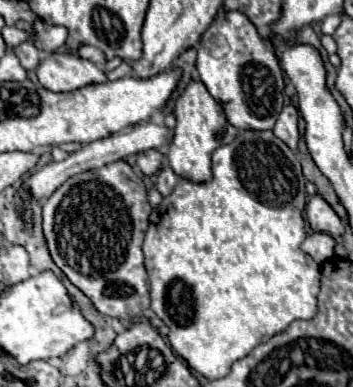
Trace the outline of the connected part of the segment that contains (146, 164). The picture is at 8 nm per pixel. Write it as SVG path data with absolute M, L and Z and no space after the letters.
M148 150L148 152L140 152L138 154L138 166L142 170L142 174L152 176L156 172L160 172L164 168L164 154L160 150Z

